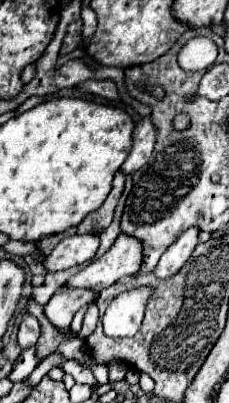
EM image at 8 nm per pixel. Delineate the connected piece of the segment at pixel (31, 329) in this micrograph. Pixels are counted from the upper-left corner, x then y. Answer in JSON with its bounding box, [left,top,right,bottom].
[17,314,41,348]

